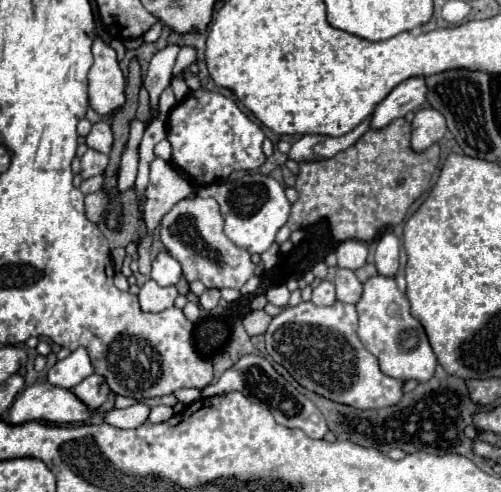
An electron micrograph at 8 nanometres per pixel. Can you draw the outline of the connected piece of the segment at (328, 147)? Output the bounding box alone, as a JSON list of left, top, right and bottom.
[288,116,370,162]

